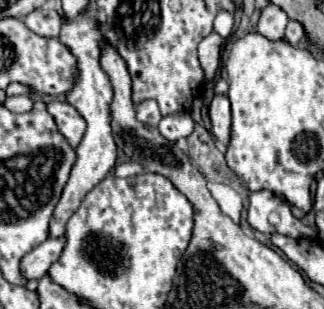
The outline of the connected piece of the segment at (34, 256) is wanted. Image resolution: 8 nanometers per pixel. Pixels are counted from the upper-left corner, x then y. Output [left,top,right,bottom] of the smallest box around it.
[20,237,64,279]

